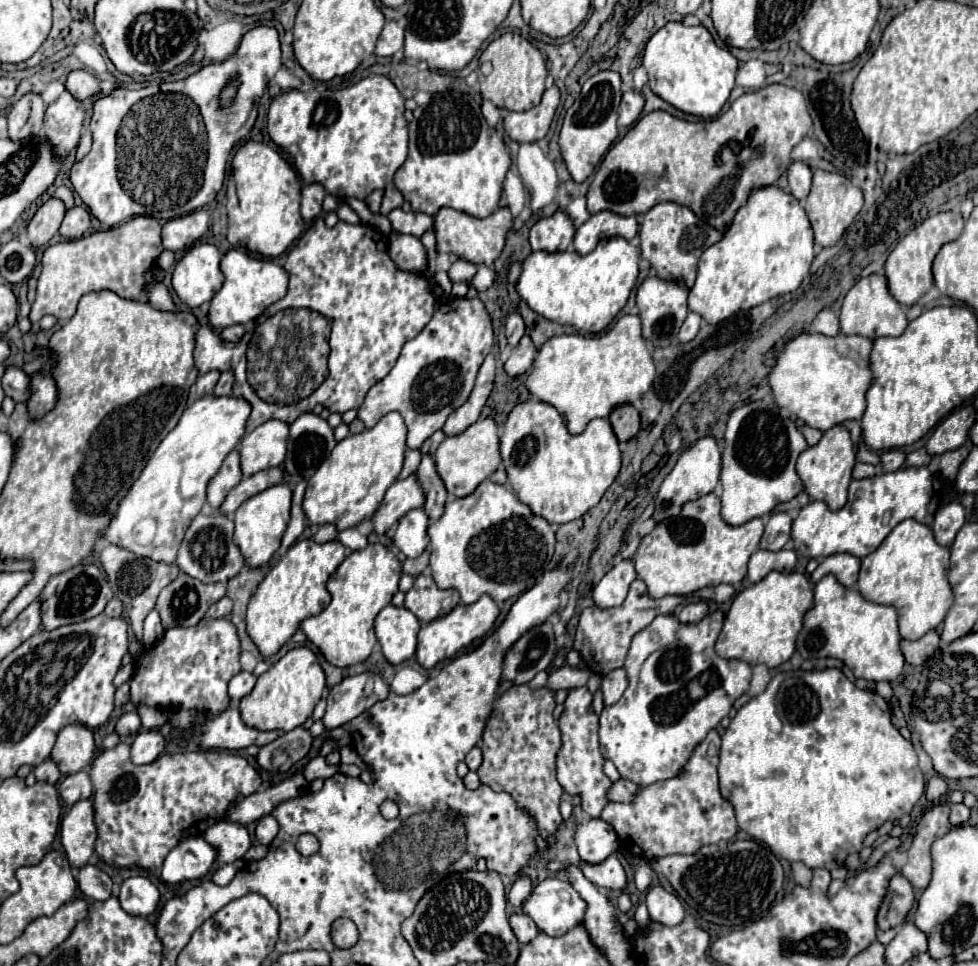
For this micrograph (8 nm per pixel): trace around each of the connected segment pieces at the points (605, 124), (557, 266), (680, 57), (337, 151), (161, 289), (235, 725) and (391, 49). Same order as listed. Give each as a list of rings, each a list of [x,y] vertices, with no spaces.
[[[604,70],[584,82],[580,96],[566,112],[558,144],[562,150],[562,158],[568,166],[568,172],[576,184],[584,182],[594,172],[594,168],[600,164],[600,160],[616,140],[618,136],[616,116],[618,116],[620,98],[622,98],[620,76],[612,70]]]
[[[624,238],[604,240],[596,246],[594,252],[590,252],[586,256],[582,256],[578,252],[556,252],[556,254],[532,252],[522,264],[522,276],[518,280],[516,290],[518,290],[520,298],[534,312],[542,314],[544,318],[558,322],[558,324],[570,324],[580,332],[598,334],[616,318],[616,314],[628,302],[628,296],[630,296],[630,292],[638,280],[638,272],[640,272],[638,262],[640,262],[638,250],[632,244],[628,244]]]
[[[668,22],[648,40],[642,66],[650,76],[648,84],[656,96],[686,114],[714,118],[720,114],[734,88],[738,60],[726,48],[716,46],[714,38],[704,26]]]
[[[366,76],[344,90],[290,90],[276,96],[268,110],[268,136],[294,160],[304,184],[320,184],[334,196],[364,200],[376,188],[386,188],[408,156],[408,130],[404,120],[404,98],[386,76]]]
[[[152,284],[148,288],[146,296],[148,296],[148,302],[158,310],[164,310],[164,312],[174,312],[176,310],[174,300],[172,300],[172,296],[170,296],[170,292],[164,284]]]
[[[228,708],[212,718],[204,718],[204,722],[200,722],[198,728],[202,728],[202,734],[198,738],[198,744],[202,748],[240,750],[240,748],[248,748],[250,744],[266,746],[274,742],[278,736],[282,736],[280,730],[260,732],[246,726],[236,708]]]
[[[386,22],[376,42],[376,56],[392,56],[402,46],[404,46],[404,30],[396,22]]]

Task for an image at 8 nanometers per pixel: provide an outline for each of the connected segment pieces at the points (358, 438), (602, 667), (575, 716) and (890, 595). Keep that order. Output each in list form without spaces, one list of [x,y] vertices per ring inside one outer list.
[[[398,412],[386,414],[374,428],[348,436],[336,444],[330,458],[308,480],[304,514],[312,524],[334,524],[336,530],[354,528],[378,510],[386,490],[398,478],[406,450],[406,424]]]
[[[636,578],[632,582],[630,592],[628,592],[622,606],[608,608],[608,610],[600,610],[596,606],[590,606],[580,614],[580,624],[578,624],[576,638],[574,638],[574,648],[582,654],[586,666],[592,670],[608,672],[612,668],[622,668],[632,636],[636,632],[640,632],[642,628],[646,628],[656,618],[656,614],[672,614],[674,608],[682,600],[684,598],[678,598],[678,596],[664,596],[660,600],[652,600],[646,592],[644,582],[640,578]]]
[[[574,688],[568,692],[568,698],[564,702],[564,712],[558,720],[560,732],[562,732],[562,746],[556,756],[556,770],[558,770],[558,782],[570,796],[580,796],[582,810],[590,818],[600,818],[602,808],[608,804],[608,790],[612,786],[610,778],[602,772],[604,756],[600,752],[598,744],[598,716],[592,710],[592,694],[588,688]]]
[[[904,520],[876,552],[862,558],[856,586],[864,600],[898,608],[898,630],[904,640],[920,640],[944,620],[954,602],[948,584],[948,560],[950,550],[934,540],[934,534],[926,524]]]

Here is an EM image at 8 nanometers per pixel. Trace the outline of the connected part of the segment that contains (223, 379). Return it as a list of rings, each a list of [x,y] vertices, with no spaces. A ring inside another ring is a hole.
[[[232,372],[220,374],[220,380],[218,380],[218,384],[214,386],[212,394],[214,394],[214,396],[230,396],[230,392],[232,392],[232,382],[234,382]]]

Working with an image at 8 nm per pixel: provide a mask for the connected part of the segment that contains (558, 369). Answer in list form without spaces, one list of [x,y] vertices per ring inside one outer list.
[[[626,314],[602,338],[580,334],[550,338],[538,350],[526,378],[526,388],[536,400],[546,402],[560,412],[570,434],[580,434],[590,420],[608,418],[618,404],[632,404],[642,398],[650,390],[654,376],[652,356],[640,334],[640,318]]]

